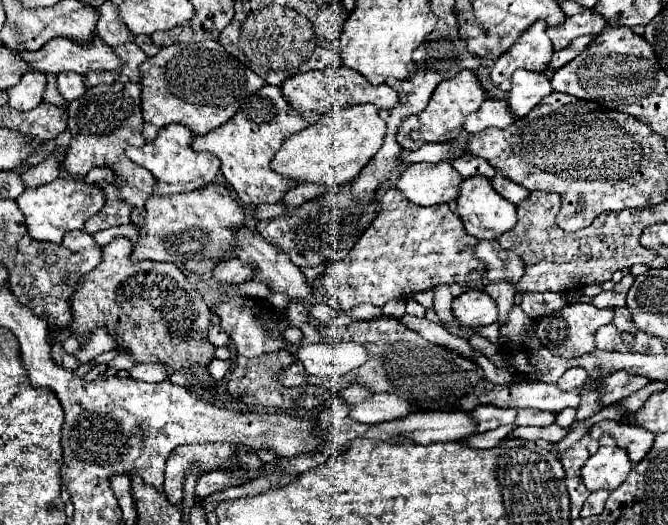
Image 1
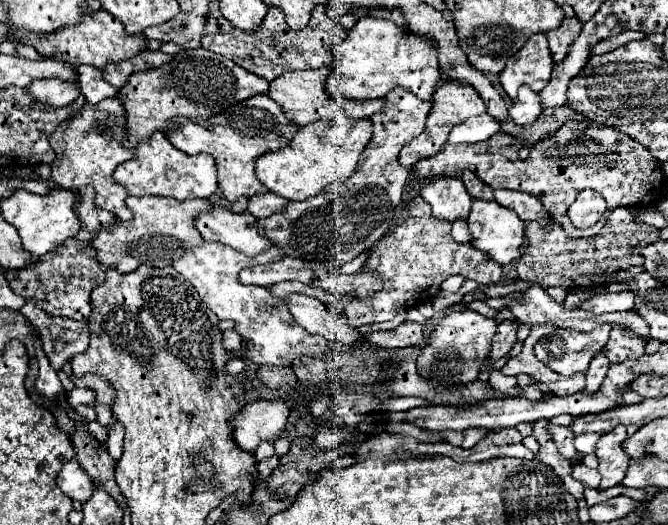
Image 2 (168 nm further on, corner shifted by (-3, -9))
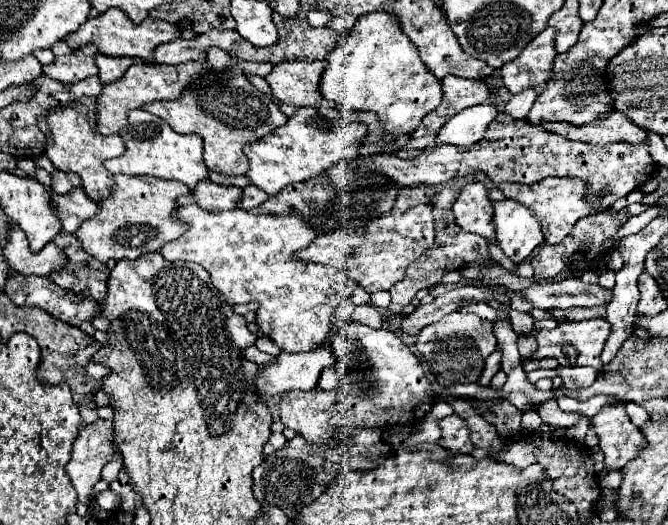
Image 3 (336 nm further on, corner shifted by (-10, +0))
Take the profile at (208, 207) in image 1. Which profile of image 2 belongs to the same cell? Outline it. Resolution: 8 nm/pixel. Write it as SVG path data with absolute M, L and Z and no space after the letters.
M128 197L126 205L134 213L134 219L118 221L118 227L112 231L102 229L92 241L102 265L114 265L120 273L132 273L140 265L166 267L180 259L188 249L198 247L204 239L196 229L196 217L214 207L210 199L176 201L164 197Z

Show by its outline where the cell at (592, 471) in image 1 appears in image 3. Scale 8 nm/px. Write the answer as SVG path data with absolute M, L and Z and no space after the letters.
M611 398L601 412L591 418L591 426L599 438L599 448L605 454L607 470L621 470L647 444L641 430L627 416L623 404L623 400Z

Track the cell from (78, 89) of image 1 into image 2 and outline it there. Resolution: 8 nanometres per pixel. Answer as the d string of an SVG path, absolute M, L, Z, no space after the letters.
M80 65L78 89L80 89L80 95L86 99L86 103L98 103L102 99L116 95L116 89L112 89L112 85L104 81L102 71L92 69L90 65Z

